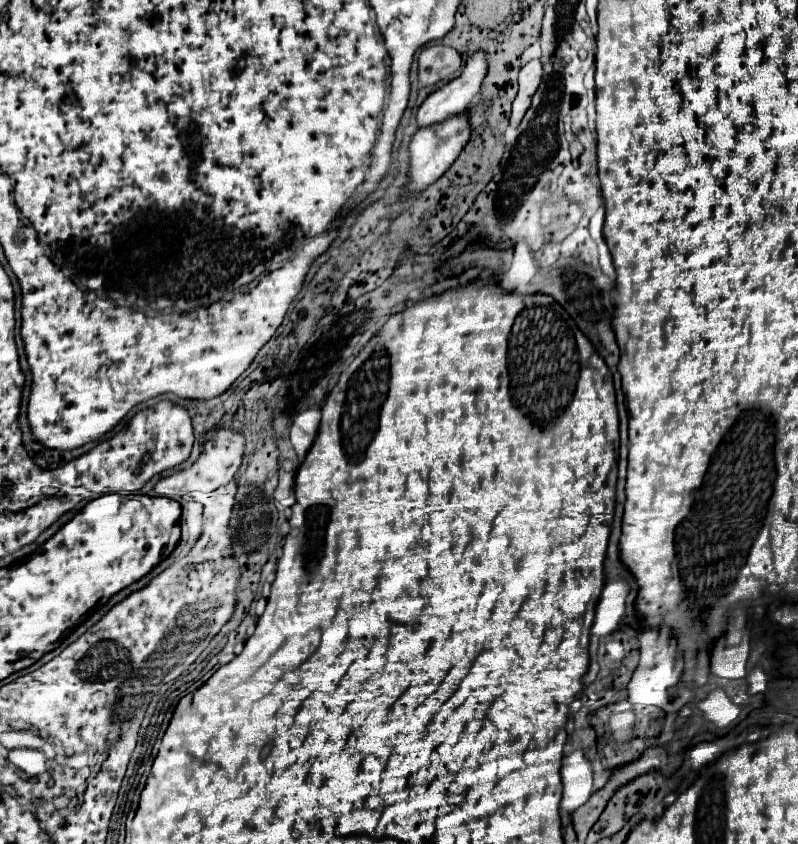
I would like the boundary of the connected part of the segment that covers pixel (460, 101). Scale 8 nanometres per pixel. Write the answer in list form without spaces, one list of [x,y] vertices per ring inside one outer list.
[[[478,53],[466,63],[458,79],[452,79],[442,89],[426,97],[426,101],[418,107],[416,113],[418,127],[430,127],[446,121],[448,117],[454,117],[456,113],[464,113],[476,99],[484,73],[486,73],[486,55]]]

